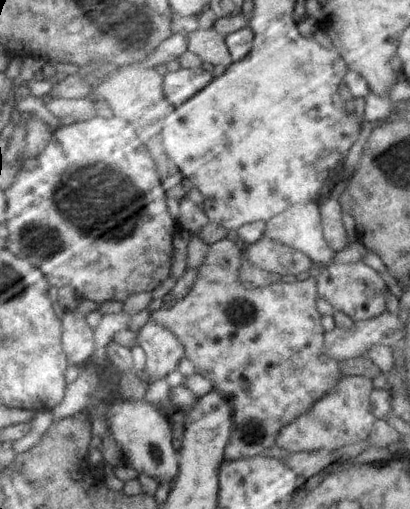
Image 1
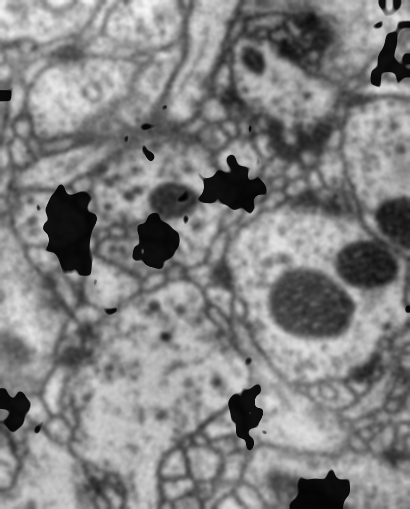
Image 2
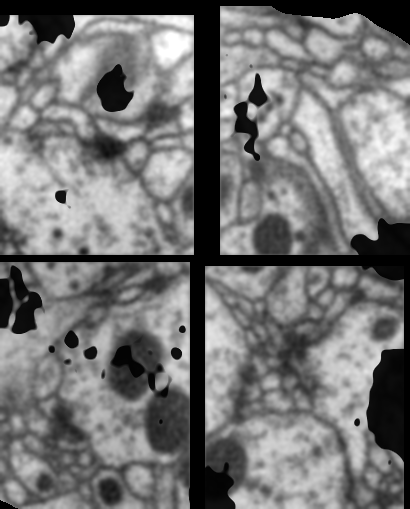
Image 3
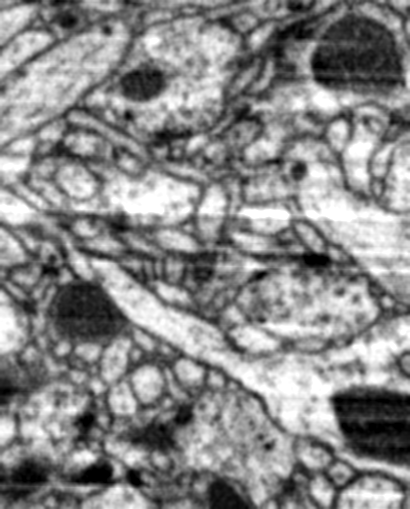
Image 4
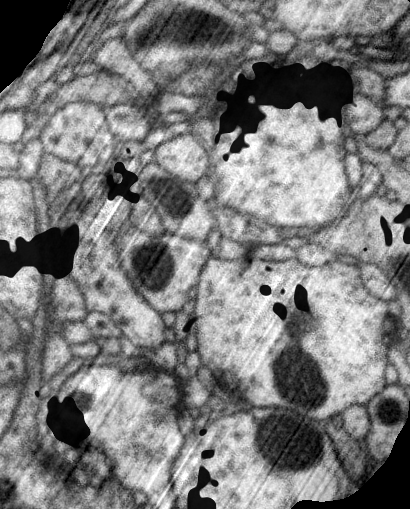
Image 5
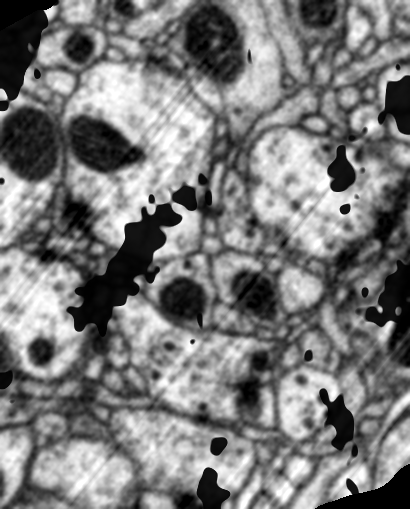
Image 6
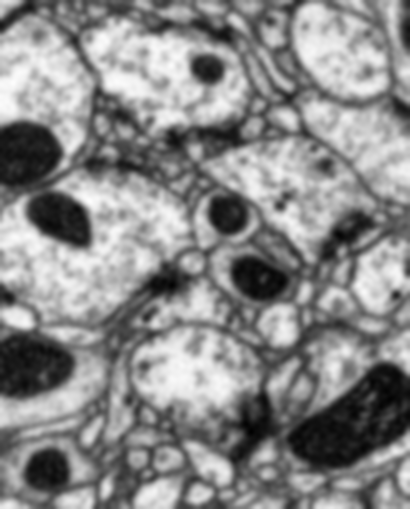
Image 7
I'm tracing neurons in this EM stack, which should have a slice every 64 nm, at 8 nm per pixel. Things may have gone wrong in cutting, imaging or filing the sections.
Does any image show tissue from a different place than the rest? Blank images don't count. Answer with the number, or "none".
4

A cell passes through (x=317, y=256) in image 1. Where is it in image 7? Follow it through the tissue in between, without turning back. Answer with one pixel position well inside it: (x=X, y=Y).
(x=279, y=324)

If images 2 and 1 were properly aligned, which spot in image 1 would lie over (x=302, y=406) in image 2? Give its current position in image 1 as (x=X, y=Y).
(x=110, y=101)

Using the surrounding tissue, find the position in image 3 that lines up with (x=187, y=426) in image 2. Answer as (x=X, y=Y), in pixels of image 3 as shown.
(x=22, y=242)

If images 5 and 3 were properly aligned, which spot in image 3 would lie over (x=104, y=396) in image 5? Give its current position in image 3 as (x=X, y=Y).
(x=356, y=337)

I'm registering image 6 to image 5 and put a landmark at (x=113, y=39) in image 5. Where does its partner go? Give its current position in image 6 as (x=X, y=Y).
(x=403, y=377)

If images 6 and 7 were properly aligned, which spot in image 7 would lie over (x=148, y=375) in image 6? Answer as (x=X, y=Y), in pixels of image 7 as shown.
(x=283, y=147)

